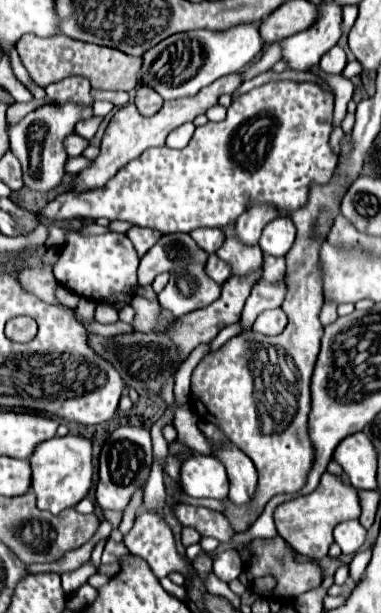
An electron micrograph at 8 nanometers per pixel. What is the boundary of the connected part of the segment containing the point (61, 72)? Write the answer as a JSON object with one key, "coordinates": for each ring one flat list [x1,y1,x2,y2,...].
{"coordinates":[[25,34,17,42,17,52,21,56,23,66,29,70,29,76,41,88,45,88,49,82,59,82,67,76,85,76,93,88,129,92,137,86,137,74,143,64,141,58,137,58,137,56,129,56,129,54,115,50,115,48,79,42,79,40,67,38,63,34,55,34,55,36,48,38]]}

